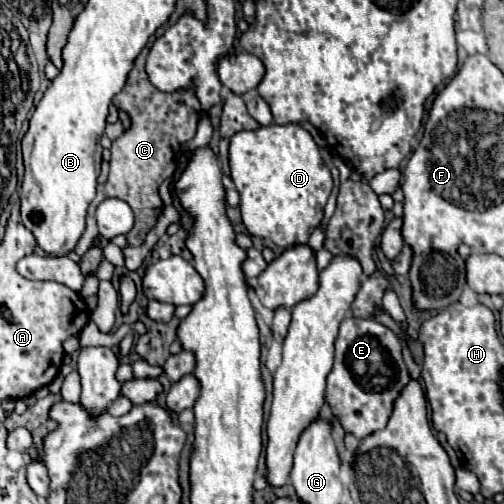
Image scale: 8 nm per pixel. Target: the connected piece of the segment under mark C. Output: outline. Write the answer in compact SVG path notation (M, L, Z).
M144 49L136 61L132 71L128 73L126 87L114 95L112 103L116 109L124 109L130 119L132 127L124 131L118 139L112 141L112 159L110 159L110 175L108 181L98 185L96 199L90 203L90 213L96 211L98 203L106 197L116 197L126 201L136 215L136 225L128 233L130 245L142 245L148 231L154 229L160 213L162 213L162 199L158 193L158 187L174 175L176 171L176 155L182 143L190 141L196 133L196 125L200 119L200 103L192 93L162 93L152 87L148 81L148 75L144 71L144 55L148 49Z

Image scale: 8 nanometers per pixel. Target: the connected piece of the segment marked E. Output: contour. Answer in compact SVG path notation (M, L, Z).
M346 317L340 325L334 367L328 375L326 387L326 401L344 431L362 441L384 429L392 415L394 401L400 397L408 383L410 373L402 359L400 339L378 321Z

